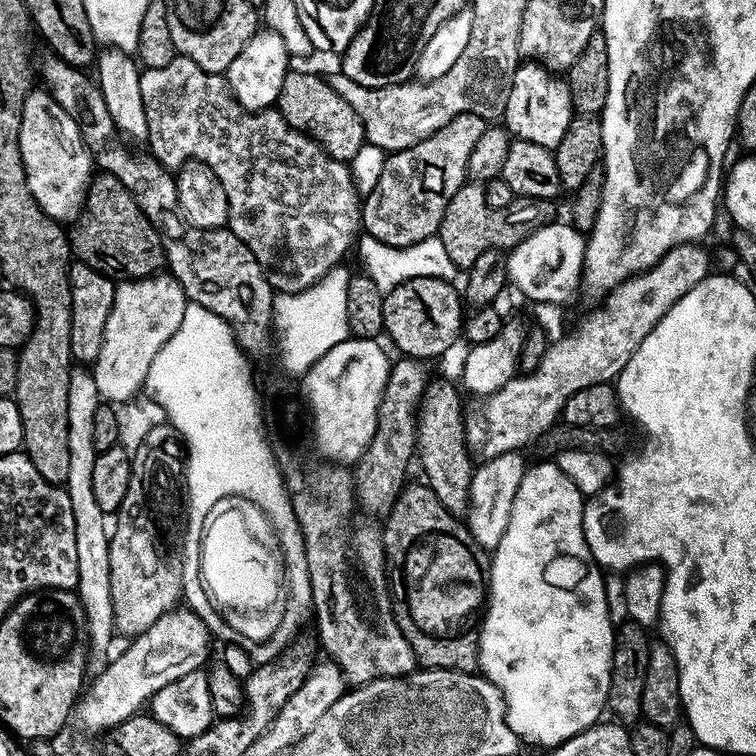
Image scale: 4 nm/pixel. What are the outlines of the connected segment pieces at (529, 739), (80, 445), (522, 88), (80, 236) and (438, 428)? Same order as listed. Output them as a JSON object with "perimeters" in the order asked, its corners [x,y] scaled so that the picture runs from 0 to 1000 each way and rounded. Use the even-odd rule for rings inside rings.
{"perimeters":[[[[720,611],[725,614],[709,614],[697,620],[690,632],[690,638],[685,643],[683,649],[683,657],[680,659],[680,669],[677,671],[677,684],[675,690],[669,696],[669,706],[664,712],[664,717],[659,724],[653,726],[648,735],[648,787],[643,795],[643,808],[638,816],[638,824],[635,827],[635,876],[632,880],[634,888],[639,893],[644,894],[647,902],[653,907],[659,907],[659,913],[664,919],[667,919],[667,933],[672,937],[672,959],[680,971],[687,974],[689,980],[694,985],[698,984],[716,984],[720,992],[735,988],[737,984],[749,981],[754,976],[759,976],[770,966],[775,966],[780,959],[790,956],[795,951],[794,946],[800,946],[804,934],[804,914],[807,913],[807,897],[810,896],[810,861],[815,853],[815,836],[812,835],[812,827],[807,812],[804,811],[804,803],[802,802],[802,780],[799,779],[799,763],[800,758],[796,755],[792,746],[788,745],[788,738],[786,734],[786,725],[778,721],[778,714],[775,710],[775,702],[772,698],[772,685],[775,681],[775,661],[770,655],[767,646],[757,636],[754,632],[749,632],[749,627],[743,627],[743,622],[734,614],[734,611]]],[[[98,489],[93,495],[93,627],[87,649],[98,680],[98,717],[103,722],[103,787],[116,824],[116,849],[123,858],[138,857],[151,843],[149,807],[146,786],[144,700],[138,700],[140,679],[124,659],[124,611],[130,602],[124,590],[124,548],[134,537],[130,511],[120,491]]],[[[693,82],[684,89],[664,155],[667,168],[681,184],[712,188],[712,193],[734,198],[747,181],[758,152],[754,114],[745,99],[708,82]]],[[[128,229],[112,255],[111,274],[91,303],[97,340],[153,370],[185,369],[208,364],[221,351],[217,317],[208,302],[188,282],[181,265],[156,235]]],[[[582,503],[561,520],[558,538],[550,562],[550,603],[553,614],[566,628],[565,644],[595,675],[595,680],[614,685],[622,676],[622,652],[627,626],[627,604],[614,585],[615,536],[608,536],[608,524],[593,503]]]]}

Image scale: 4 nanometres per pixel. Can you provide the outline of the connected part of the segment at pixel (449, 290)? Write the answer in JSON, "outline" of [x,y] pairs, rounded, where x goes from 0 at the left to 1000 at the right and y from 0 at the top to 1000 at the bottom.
{"outline":[[[585,366],[542,368],[532,373],[508,394],[508,439],[524,454],[524,460],[540,474],[549,474],[562,479],[570,478],[570,471],[582,471],[598,460],[603,448],[610,448],[611,430],[616,422],[616,407],[611,401],[611,386],[603,381],[597,369]]]}

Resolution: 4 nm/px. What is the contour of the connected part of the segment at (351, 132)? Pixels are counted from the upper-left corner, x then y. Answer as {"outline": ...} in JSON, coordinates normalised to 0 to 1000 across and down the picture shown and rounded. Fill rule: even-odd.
{"outline":[[[382,94],[378,108],[373,108],[373,119],[368,124],[364,142],[378,156],[386,169],[403,175],[426,192],[443,212],[464,214],[468,204],[479,198],[483,190],[479,156],[468,148],[468,140],[442,119],[433,104],[417,101],[413,95]]]}

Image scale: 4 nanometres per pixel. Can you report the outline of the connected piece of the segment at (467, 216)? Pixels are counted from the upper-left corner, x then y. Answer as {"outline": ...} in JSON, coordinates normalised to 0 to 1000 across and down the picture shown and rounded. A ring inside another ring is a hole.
{"outline":[[[616,241],[595,262],[587,279],[587,292],[582,295],[581,313],[587,332],[604,356],[616,357],[627,352],[635,337],[652,331],[676,331],[688,324],[701,310],[721,302],[737,290],[737,271],[729,265],[679,263],[675,272],[649,275],[643,272],[640,245]]]}

